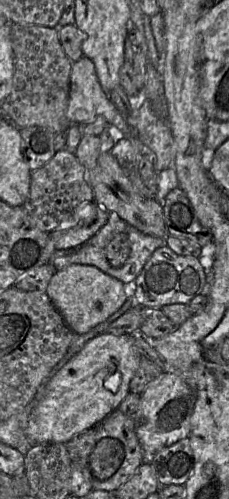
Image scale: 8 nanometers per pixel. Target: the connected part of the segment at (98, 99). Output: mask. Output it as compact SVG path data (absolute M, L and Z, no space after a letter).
M82 56L72 64L66 115L72 124L93 122L102 116L109 124L120 129L125 137L139 140L126 119L110 101L99 82L93 61L86 56Z

